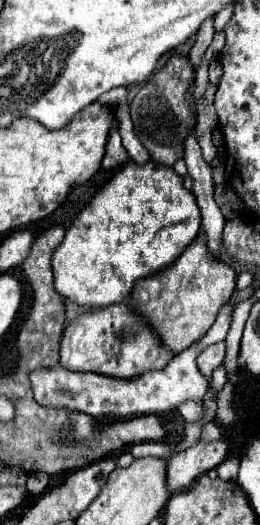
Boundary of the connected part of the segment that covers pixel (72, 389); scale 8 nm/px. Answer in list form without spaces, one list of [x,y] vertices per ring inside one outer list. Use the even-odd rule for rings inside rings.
[[[229,300],[221,310],[215,320],[215,324],[209,328],[209,332],[195,342],[191,348],[183,350],[181,354],[171,360],[171,364],[165,370],[159,372],[147,372],[139,376],[137,380],[111,380],[103,378],[99,374],[79,374],[79,372],[67,372],[61,366],[53,368],[37,368],[31,372],[31,386],[35,400],[41,406],[51,406],[51,408],[69,408],[69,410],[79,410],[83,414],[89,414],[93,418],[99,416],[121,416],[121,418],[131,418],[131,416],[143,416],[143,414],[157,414],[157,412],[167,412],[177,408],[185,400],[201,400],[207,392],[209,382],[201,376],[195,358],[201,348],[207,348],[209,344],[215,344],[217,340],[225,340],[231,318],[233,318],[233,308],[235,302]]]

